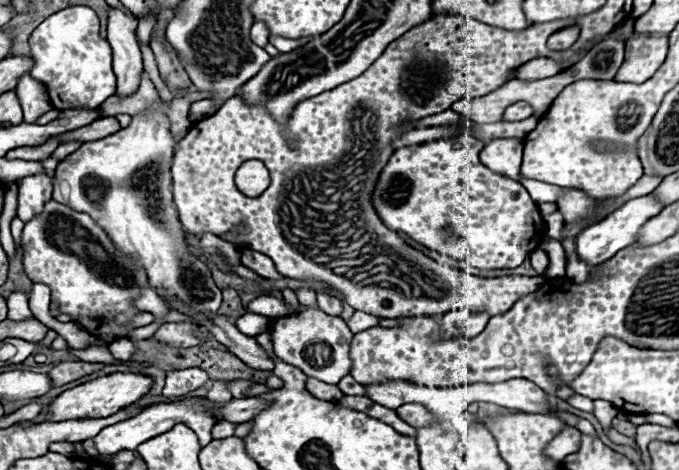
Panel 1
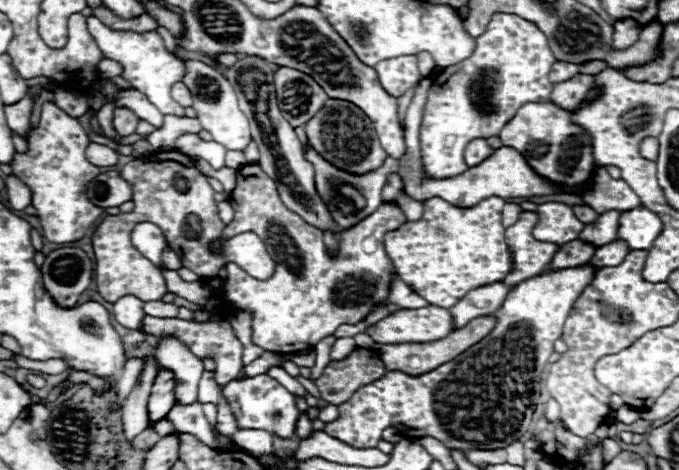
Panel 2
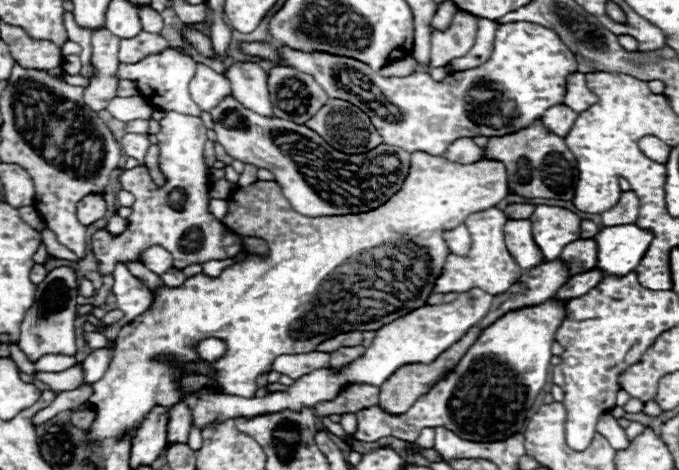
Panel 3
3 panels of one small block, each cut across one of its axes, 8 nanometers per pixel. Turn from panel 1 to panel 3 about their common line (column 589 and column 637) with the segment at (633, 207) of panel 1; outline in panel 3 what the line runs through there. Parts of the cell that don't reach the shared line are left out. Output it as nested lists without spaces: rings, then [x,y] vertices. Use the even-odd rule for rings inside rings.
[[[632,224],[626,228],[602,228],[594,240],[598,248],[596,266],[602,278],[608,274],[620,278],[638,266],[652,242],[652,234]]]

